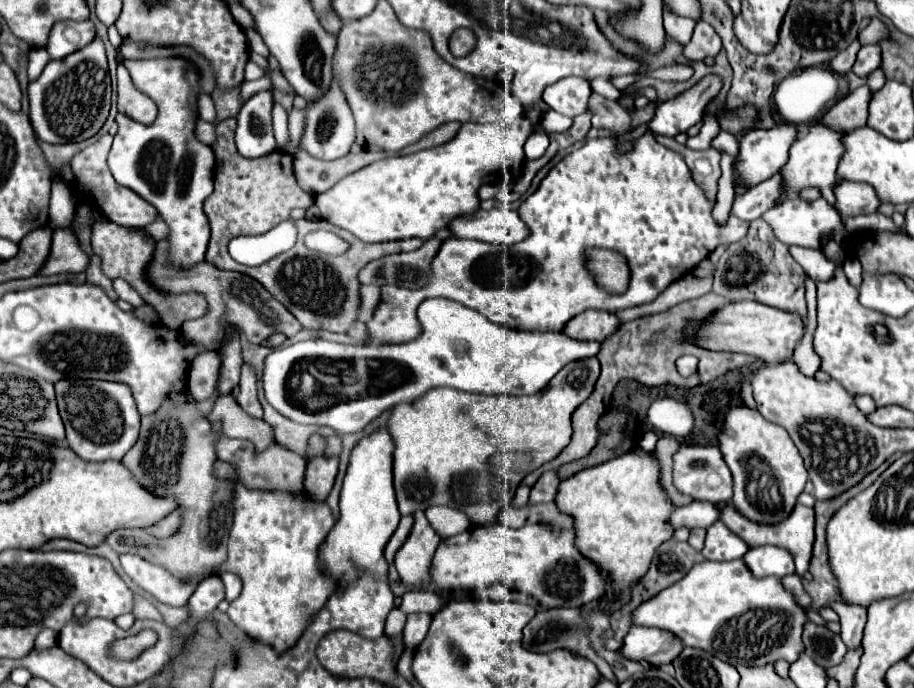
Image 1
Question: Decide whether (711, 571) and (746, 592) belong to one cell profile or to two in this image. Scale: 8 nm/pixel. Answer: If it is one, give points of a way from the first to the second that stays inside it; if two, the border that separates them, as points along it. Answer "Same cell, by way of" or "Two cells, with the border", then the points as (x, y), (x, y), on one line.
Same cell, by way of (728, 579)

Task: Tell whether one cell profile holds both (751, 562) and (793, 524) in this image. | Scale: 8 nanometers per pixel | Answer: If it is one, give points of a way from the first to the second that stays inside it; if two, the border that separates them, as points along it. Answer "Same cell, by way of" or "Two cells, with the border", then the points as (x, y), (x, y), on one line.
Two cells, with the border (750, 547), (773, 545), (779, 548), (784, 548), (785, 550), (787, 550), (787, 552), (791, 553), (793, 562), (795, 563), (795, 568)

